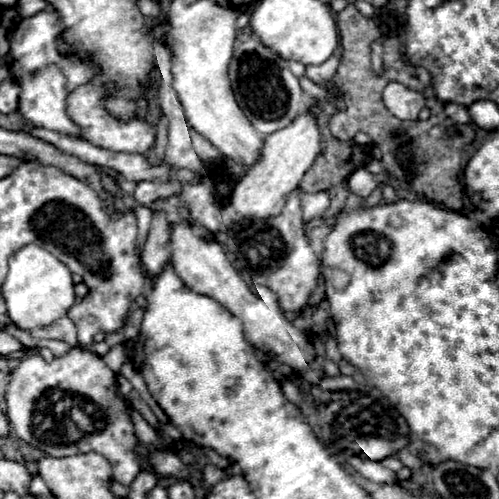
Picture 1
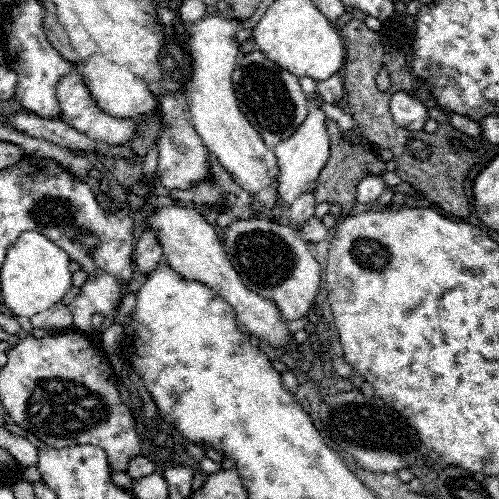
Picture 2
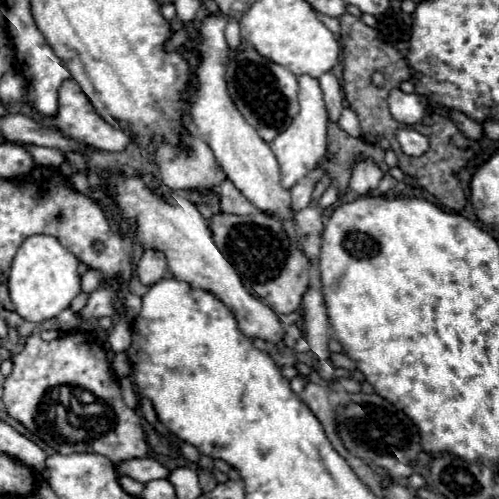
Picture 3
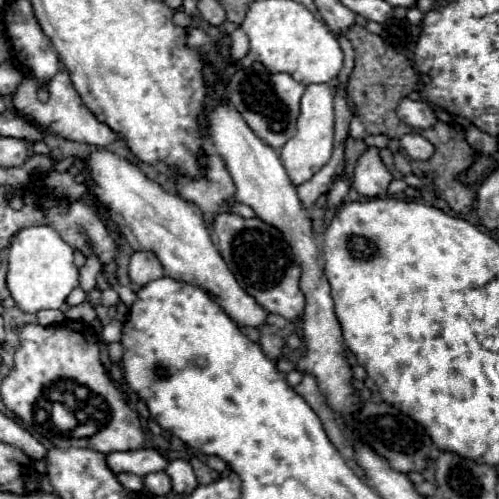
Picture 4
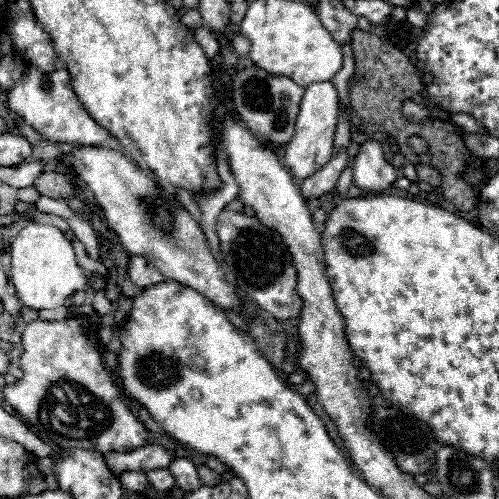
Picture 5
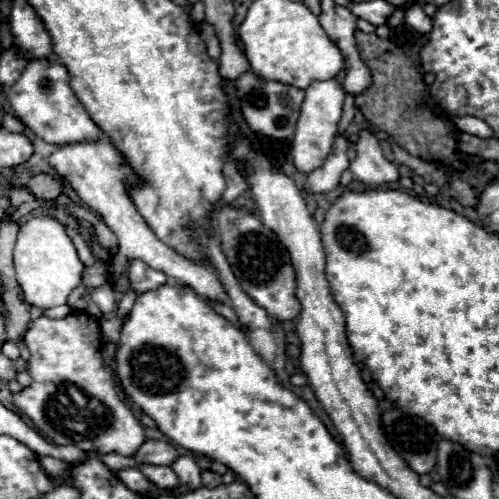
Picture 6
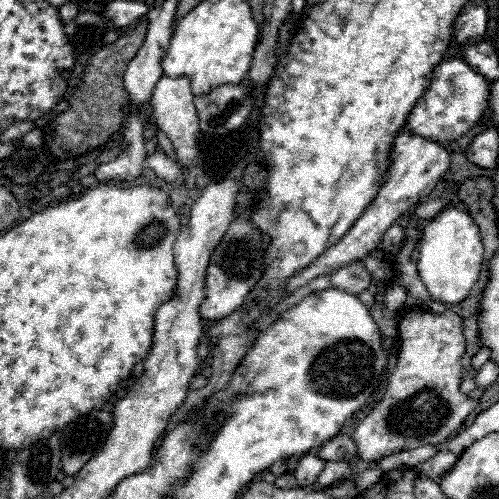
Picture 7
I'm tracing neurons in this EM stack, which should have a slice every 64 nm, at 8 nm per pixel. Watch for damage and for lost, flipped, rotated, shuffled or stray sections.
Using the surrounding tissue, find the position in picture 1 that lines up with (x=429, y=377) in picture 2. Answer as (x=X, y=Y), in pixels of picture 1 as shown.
(x=423, y=366)

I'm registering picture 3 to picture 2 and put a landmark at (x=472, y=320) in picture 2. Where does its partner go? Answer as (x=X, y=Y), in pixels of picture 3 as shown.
(x=467, y=314)

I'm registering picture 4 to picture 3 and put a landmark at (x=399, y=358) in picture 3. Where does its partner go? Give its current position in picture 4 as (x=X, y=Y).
(x=404, y=364)

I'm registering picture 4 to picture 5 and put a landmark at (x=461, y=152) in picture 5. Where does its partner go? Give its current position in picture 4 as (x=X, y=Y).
(x=461, y=152)

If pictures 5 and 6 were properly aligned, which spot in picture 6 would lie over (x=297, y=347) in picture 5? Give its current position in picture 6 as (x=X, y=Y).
(x=297, y=347)

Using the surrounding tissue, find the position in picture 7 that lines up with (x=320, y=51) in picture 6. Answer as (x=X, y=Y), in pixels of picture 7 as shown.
(x=178, y=51)

